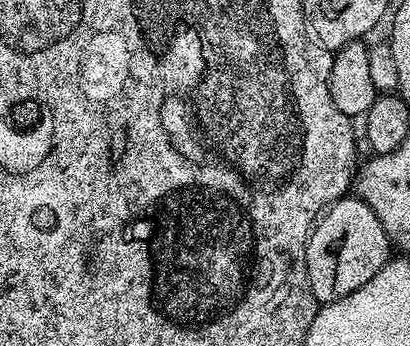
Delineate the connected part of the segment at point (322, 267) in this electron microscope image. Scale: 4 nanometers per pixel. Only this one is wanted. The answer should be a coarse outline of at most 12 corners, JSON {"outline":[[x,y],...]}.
{"outline":[[363,199],[326,208],[306,243],[319,304],[372,281],[392,258]]}

